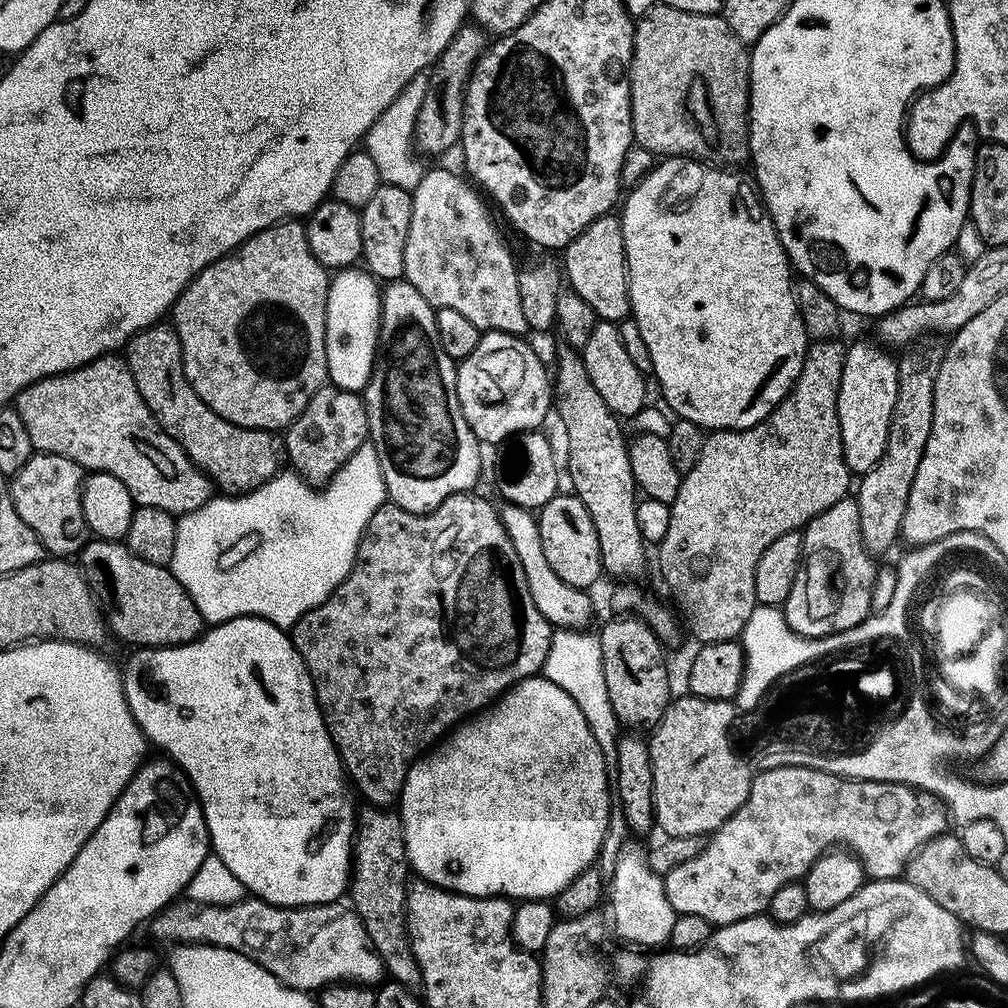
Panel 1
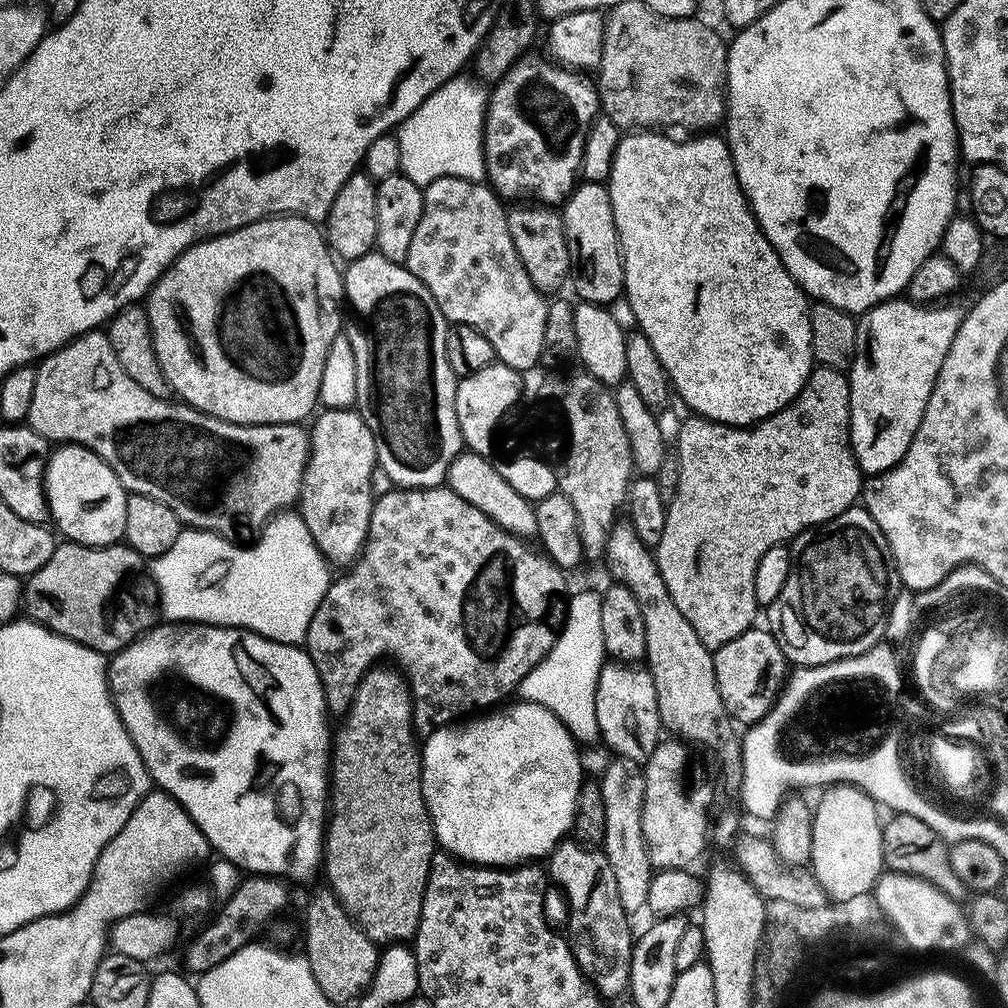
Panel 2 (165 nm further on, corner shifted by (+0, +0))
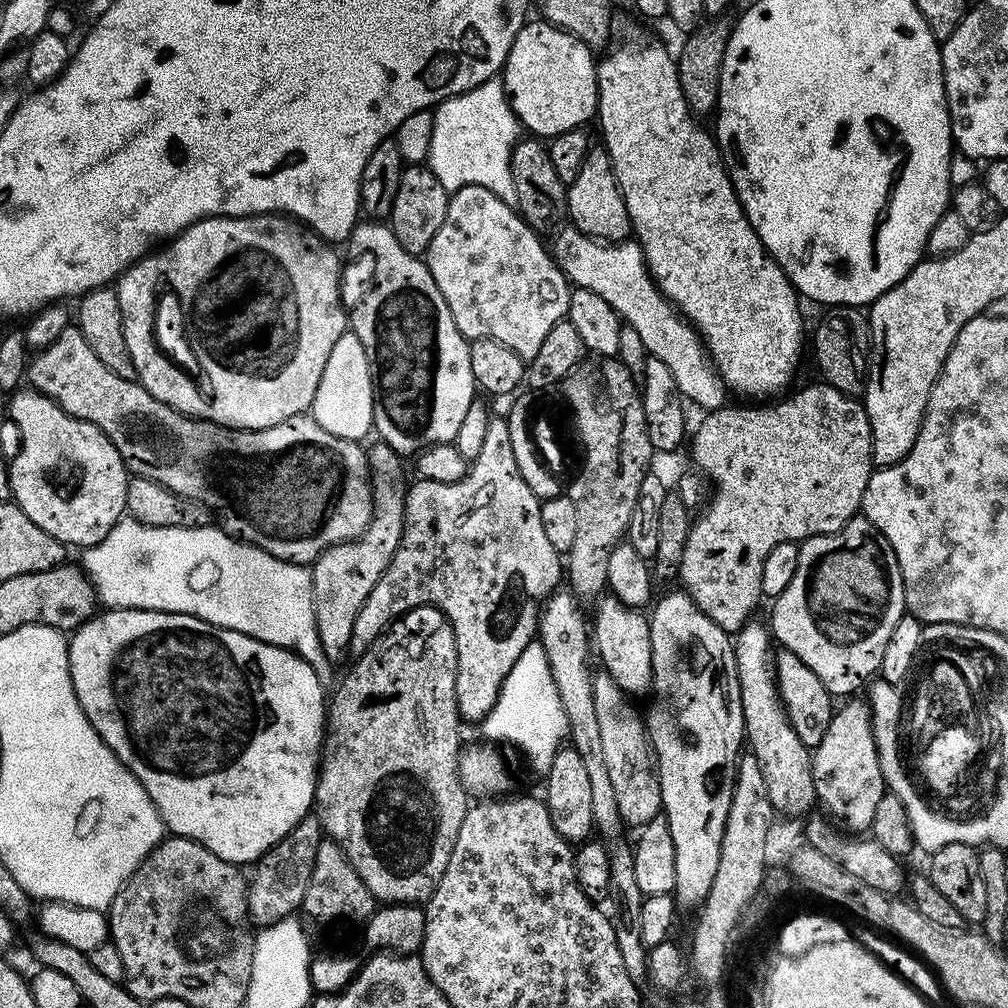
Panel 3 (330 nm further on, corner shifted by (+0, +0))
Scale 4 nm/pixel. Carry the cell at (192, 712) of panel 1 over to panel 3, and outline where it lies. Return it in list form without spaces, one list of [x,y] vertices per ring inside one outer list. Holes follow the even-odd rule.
[[[113,608],[101,611],[84,621],[71,633],[68,641],[68,669],[74,694],[94,726],[94,730],[114,750],[114,754],[142,782],[146,794],[160,811],[165,829],[173,836],[185,836],[205,844],[218,858],[237,866],[251,865],[270,851],[284,836],[313,811],[316,798],[316,777],[320,770],[322,745],[326,731],[326,692],[322,677],[291,648],[279,648],[255,640],[229,628],[219,628],[196,616],[181,612],[150,612],[146,608]]]

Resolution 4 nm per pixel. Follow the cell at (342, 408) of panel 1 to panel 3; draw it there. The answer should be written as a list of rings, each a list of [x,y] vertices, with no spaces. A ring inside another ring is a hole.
[[[376,442],[376,445],[372,449],[369,447],[366,453],[368,455],[368,475],[372,481],[372,522],[360,539],[349,540],[347,544],[329,544],[310,568],[312,609],[316,611],[316,629],[320,646],[328,658],[334,658],[334,656],[340,656],[343,652],[349,651],[354,618],[362,602],[366,602],[370,590],[374,590],[378,578],[382,578],[382,574],[391,566],[392,555],[398,550],[404,529],[404,503],[409,486],[409,481],[404,480],[405,461],[390,445],[383,442]]]

